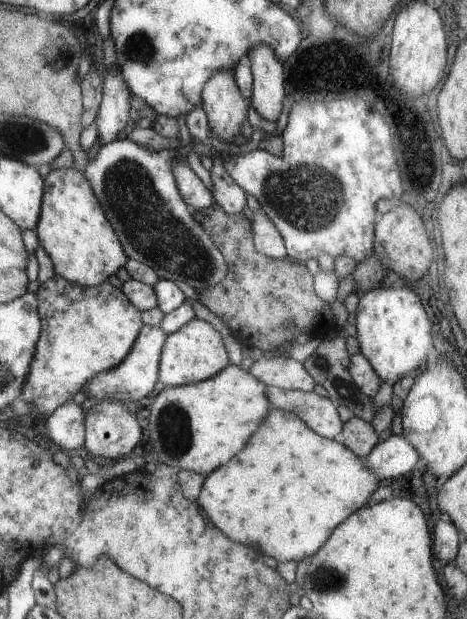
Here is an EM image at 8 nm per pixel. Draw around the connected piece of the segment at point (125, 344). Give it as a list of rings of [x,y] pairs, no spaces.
[[[54,273],[40,283],[35,294],[39,298],[42,329],[19,397],[47,417],[55,408],[69,401],[97,372],[119,364],[129,353],[143,325],[140,310],[107,280],[81,288]]]

